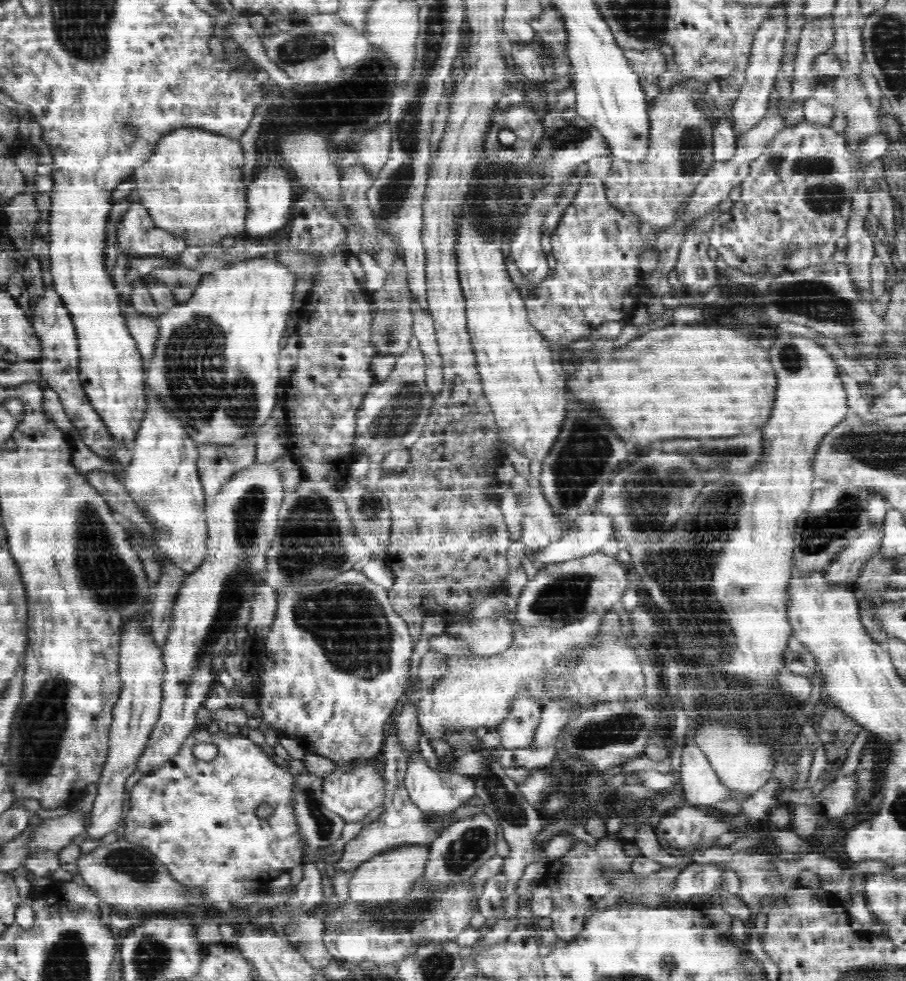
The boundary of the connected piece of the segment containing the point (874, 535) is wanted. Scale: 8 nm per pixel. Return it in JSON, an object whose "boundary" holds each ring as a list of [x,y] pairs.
{"boundary":[[[871,525],[862,538],[842,548],[842,552],[829,563],[828,570],[824,572],[826,579],[831,584],[841,587],[856,582],[864,564],[882,544],[883,538],[883,528]]]}

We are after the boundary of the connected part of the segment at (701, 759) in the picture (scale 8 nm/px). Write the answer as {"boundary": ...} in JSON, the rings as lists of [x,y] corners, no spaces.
{"boundary":[[[688,733],[681,754],[680,786],[683,790],[683,802],[690,806],[706,806],[706,804],[724,802],[728,798],[728,789],[720,784],[716,771],[712,768],[708,757],[692,741]]]}

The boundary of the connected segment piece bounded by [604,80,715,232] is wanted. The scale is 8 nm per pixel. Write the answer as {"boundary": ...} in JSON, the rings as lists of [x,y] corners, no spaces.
{"boundary":[[[685,80],[673,85],[668,94],[660,91],[653,98],[654,102],[647,106],[651,126],[648,154],[644,156],[645,162],[632,163],[613,158],[611,172],[604,181],[608,204],[620,212],[624,209],[634,213],[640,219],[640,226],[645,232],[659,232],[660,229],[670,228],[678,217],[679,206],[682,205],[683,200],[696,190],[700,180],[715,164],[712,146],[715,122],[705,110],[699,110],[697,104],[694,104],[695,98],[692,96],[694,88],[694,83]]]}

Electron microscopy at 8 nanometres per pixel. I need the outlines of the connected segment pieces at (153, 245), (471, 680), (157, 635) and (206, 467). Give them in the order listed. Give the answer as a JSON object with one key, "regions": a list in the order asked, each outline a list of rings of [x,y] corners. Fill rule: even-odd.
{"regions":[[[[134,203],[117,223],[116,248],[132,257],[162,257],[176,262],[187,248],[186,242],[154,224],[142,203]]],[[[588,614],[583,620],[576,620],[573,624],[568,624],[563,628],[548,627],[528,627],[522,632],[516,632],[512,646],[505,652],[490,657],[473,657],[473,656],[449,656],[448,670],[437,680],[436,684],[428,690],[420,700],[418,700],[418,721],[421,734],[428,738],[432,737],[442,739],[459,738],[464,728],[476,729],[479,727],[487,727],[491,730],[503,724],[509,716],[512,700],[527,690],[527,694],[531,699],[543,705],[545,701],[549,701],[546,696],[544,684],[548,678],[548,670],[552,670],[552,666],[556,666],[562,655],[568,655],[569,651],[580,651],[581,647],[586,647],[596,634],[600,634],[603,616],[598,614]]],[[[166,555],[162,557],[159,565],[161,576],[156,587],[152,589],[149,632],[156,645],[163,648],[168,641],[168,632],[172,629],[173,606],[187,573],[174,566]]],[[[244,438],[236,446],[197,445],[198,474],[207,496],[218,494],[239,470],[256,463],[256,440]]]]}

